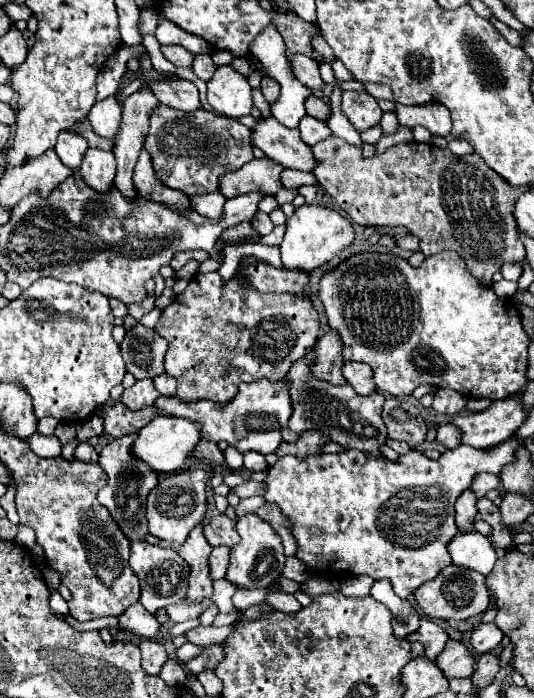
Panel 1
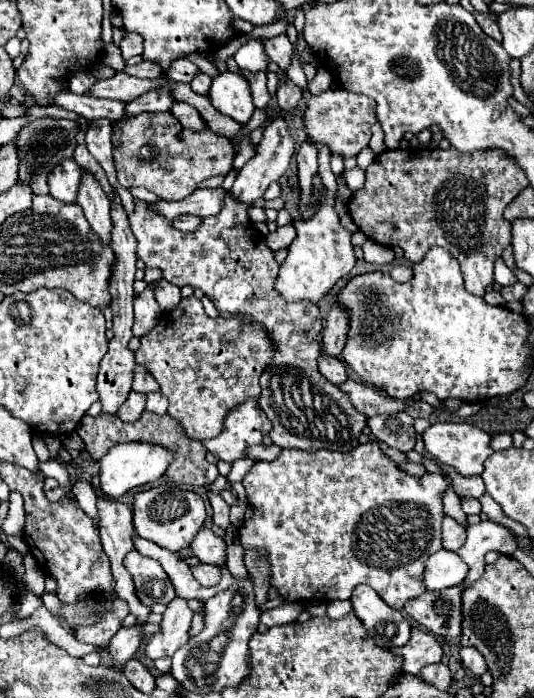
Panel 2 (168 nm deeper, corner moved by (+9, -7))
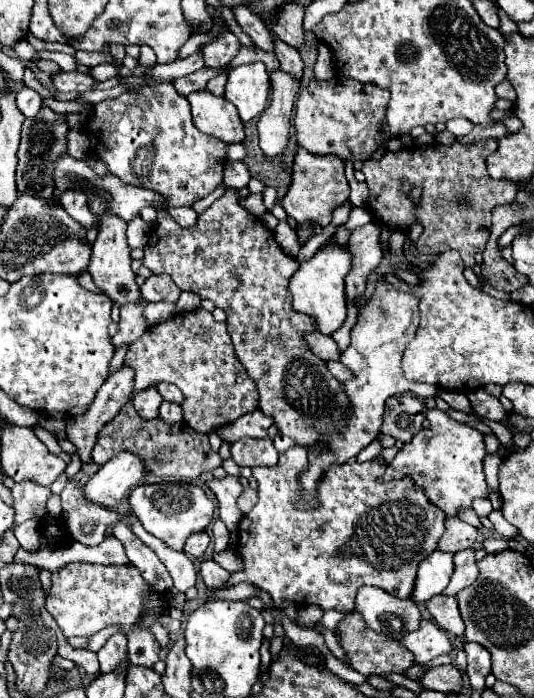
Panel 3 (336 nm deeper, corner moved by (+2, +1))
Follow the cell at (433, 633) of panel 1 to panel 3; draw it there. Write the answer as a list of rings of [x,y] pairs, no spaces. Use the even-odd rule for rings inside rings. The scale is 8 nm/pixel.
[[[423,620],[419,630],[407,634],[401,640],[401,646],[405,646],[415,656],[415,664],[427,664],[433,658],[451,652],[447,634],[433,620]]]

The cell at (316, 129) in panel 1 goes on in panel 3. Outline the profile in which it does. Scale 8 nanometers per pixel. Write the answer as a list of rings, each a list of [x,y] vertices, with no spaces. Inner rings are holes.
[[[297,150],[295,164],[293,164],[293,182],[289,188],[289,194],[283,198],[283,208],[291,218],[295,218],[299,224],[307,220],[315,220],[319,226],[327,226],[331,222],[333,210],[339,208],[349,198],[349,184],[343,174],[343,162],[339,158],[321,156],[321,154],[309,154],[307,150]]]

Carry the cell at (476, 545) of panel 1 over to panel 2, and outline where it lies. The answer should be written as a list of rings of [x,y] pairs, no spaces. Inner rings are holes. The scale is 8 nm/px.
[[[440,550],[428,558],[424,570],[424,586],[428,592],[458,586],[462,578],[466,578],[466,564],[456,556],[456,552]]]

